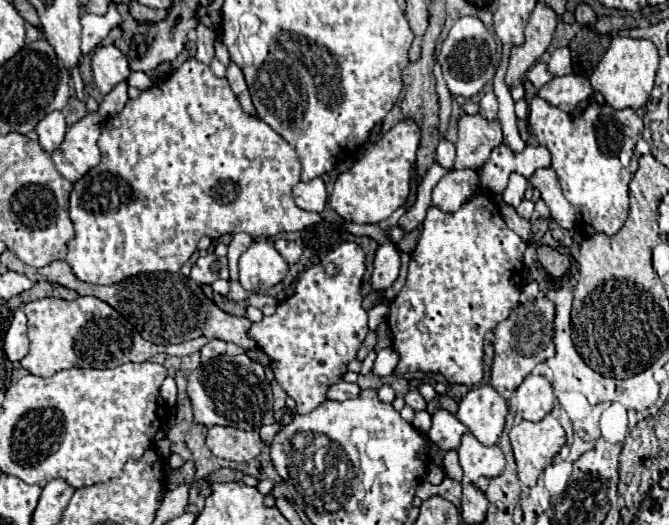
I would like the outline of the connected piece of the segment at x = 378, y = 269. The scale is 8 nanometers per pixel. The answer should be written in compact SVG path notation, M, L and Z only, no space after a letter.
M382 244L374 258L374 272L372 272L372 290L386 290L398 278L400 270L400 256L394 244Z

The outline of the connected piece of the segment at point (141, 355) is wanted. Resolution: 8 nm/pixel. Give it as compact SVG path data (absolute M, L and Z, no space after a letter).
M78 296L76 300L34 300L24 304L24 314L28 316L30 352L20 364L34 376L52 376L66 368L114 368L124 362L146 362L160 352L170 356L188 356L199 352L208 342L204 336L166 348L146 342L122 314L94 296Z

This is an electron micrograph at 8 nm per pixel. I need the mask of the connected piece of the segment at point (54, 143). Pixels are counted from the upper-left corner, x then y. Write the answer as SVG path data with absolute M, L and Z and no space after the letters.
M50 112L44 120L40 120L40 124L36 126L36 132L38 132L40 146L46 152L54 152L60 146L60 142L64 140L64 134L66 134L64 114L62 112Z

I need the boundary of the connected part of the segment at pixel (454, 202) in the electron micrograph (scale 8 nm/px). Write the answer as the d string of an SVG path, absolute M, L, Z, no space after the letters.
M452 170L434 186L432 204L444 212L456 212L478 192L480 180L476 170Z

